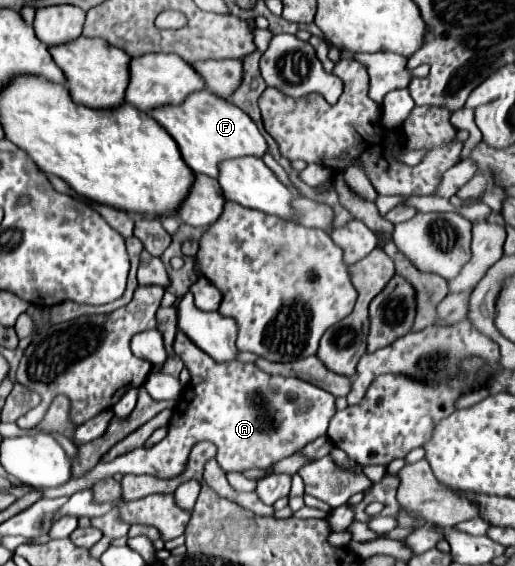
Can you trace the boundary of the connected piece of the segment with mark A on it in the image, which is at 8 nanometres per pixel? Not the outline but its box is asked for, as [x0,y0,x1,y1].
[43,333,337,497]

